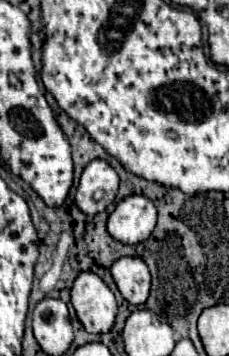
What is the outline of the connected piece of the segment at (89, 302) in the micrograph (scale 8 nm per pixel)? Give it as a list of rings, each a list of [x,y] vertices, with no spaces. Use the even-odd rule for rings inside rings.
[[[80,272],[72,286],[72,306],[88,332],[108,332],[114,324],[118,304],[106,282],[92,272]]]

